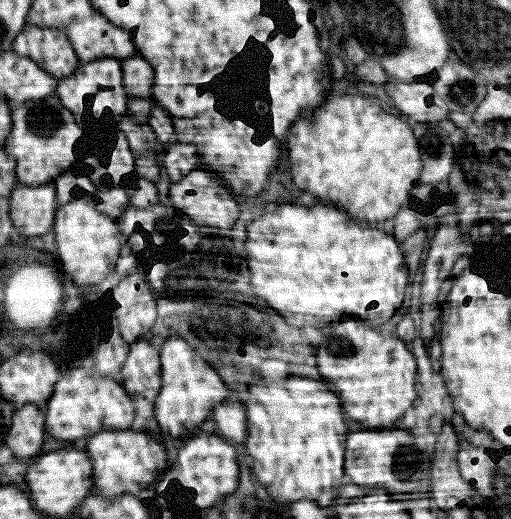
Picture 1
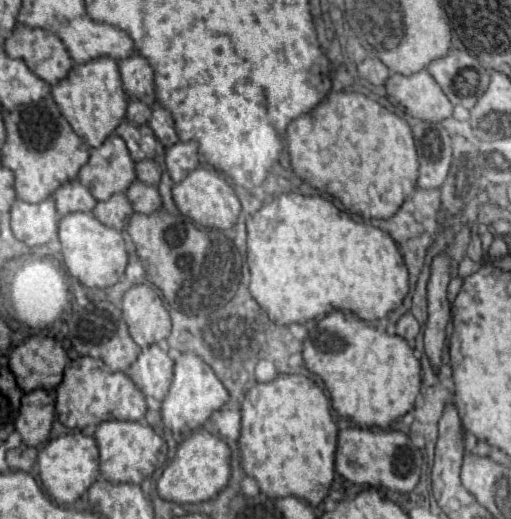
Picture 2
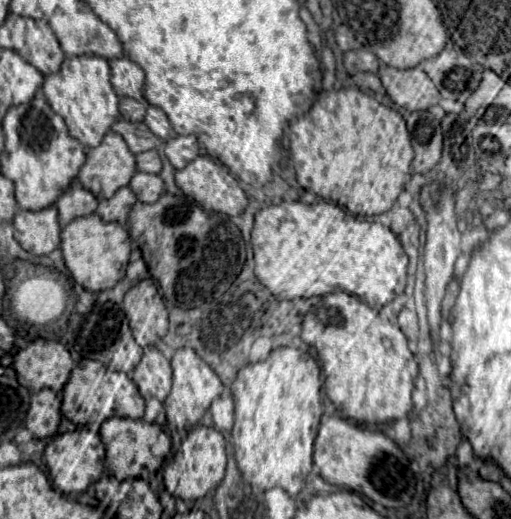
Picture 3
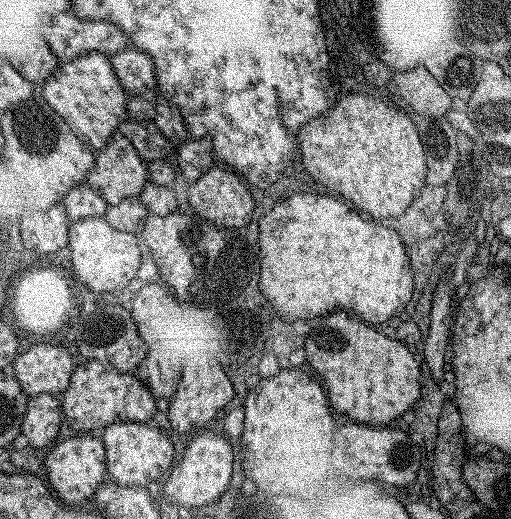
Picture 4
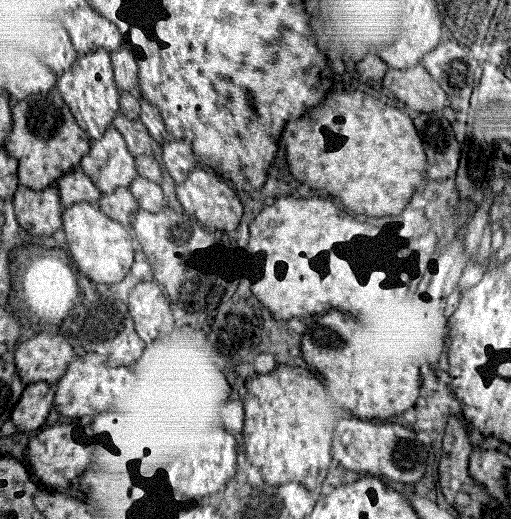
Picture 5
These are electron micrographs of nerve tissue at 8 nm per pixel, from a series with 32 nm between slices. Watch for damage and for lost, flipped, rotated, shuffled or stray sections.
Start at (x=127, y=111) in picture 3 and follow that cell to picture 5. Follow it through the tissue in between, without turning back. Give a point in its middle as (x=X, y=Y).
(x=129, y=107)

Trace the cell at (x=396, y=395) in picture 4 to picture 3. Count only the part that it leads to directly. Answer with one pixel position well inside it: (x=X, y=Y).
(x=369, y=364)

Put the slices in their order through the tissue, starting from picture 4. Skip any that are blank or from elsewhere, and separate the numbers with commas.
4, 2, 5, 1, 3

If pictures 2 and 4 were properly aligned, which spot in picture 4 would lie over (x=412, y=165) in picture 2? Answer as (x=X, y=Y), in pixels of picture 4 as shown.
(x=418, y=160)

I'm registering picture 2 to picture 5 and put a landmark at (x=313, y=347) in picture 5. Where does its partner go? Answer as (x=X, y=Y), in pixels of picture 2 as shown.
(x=314, y=353)

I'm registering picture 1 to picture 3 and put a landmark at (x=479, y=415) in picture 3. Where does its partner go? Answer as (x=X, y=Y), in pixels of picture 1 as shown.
(x=467, y=387)

